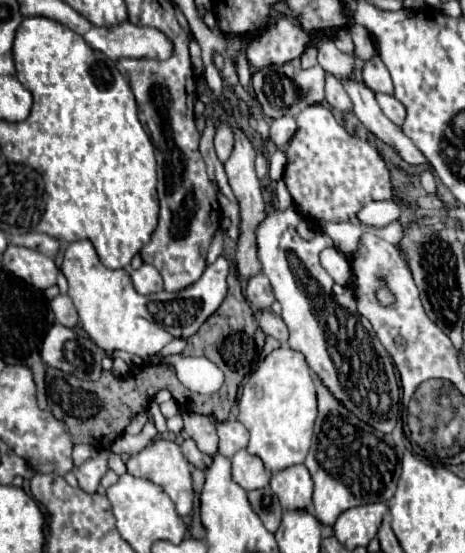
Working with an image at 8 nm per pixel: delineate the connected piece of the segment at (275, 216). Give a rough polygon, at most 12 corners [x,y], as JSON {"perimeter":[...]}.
{"perimeter":[[267,204],[257,258],[289,346],[375,430],[399,418],[393,360],[333,300],[293,206]]}

